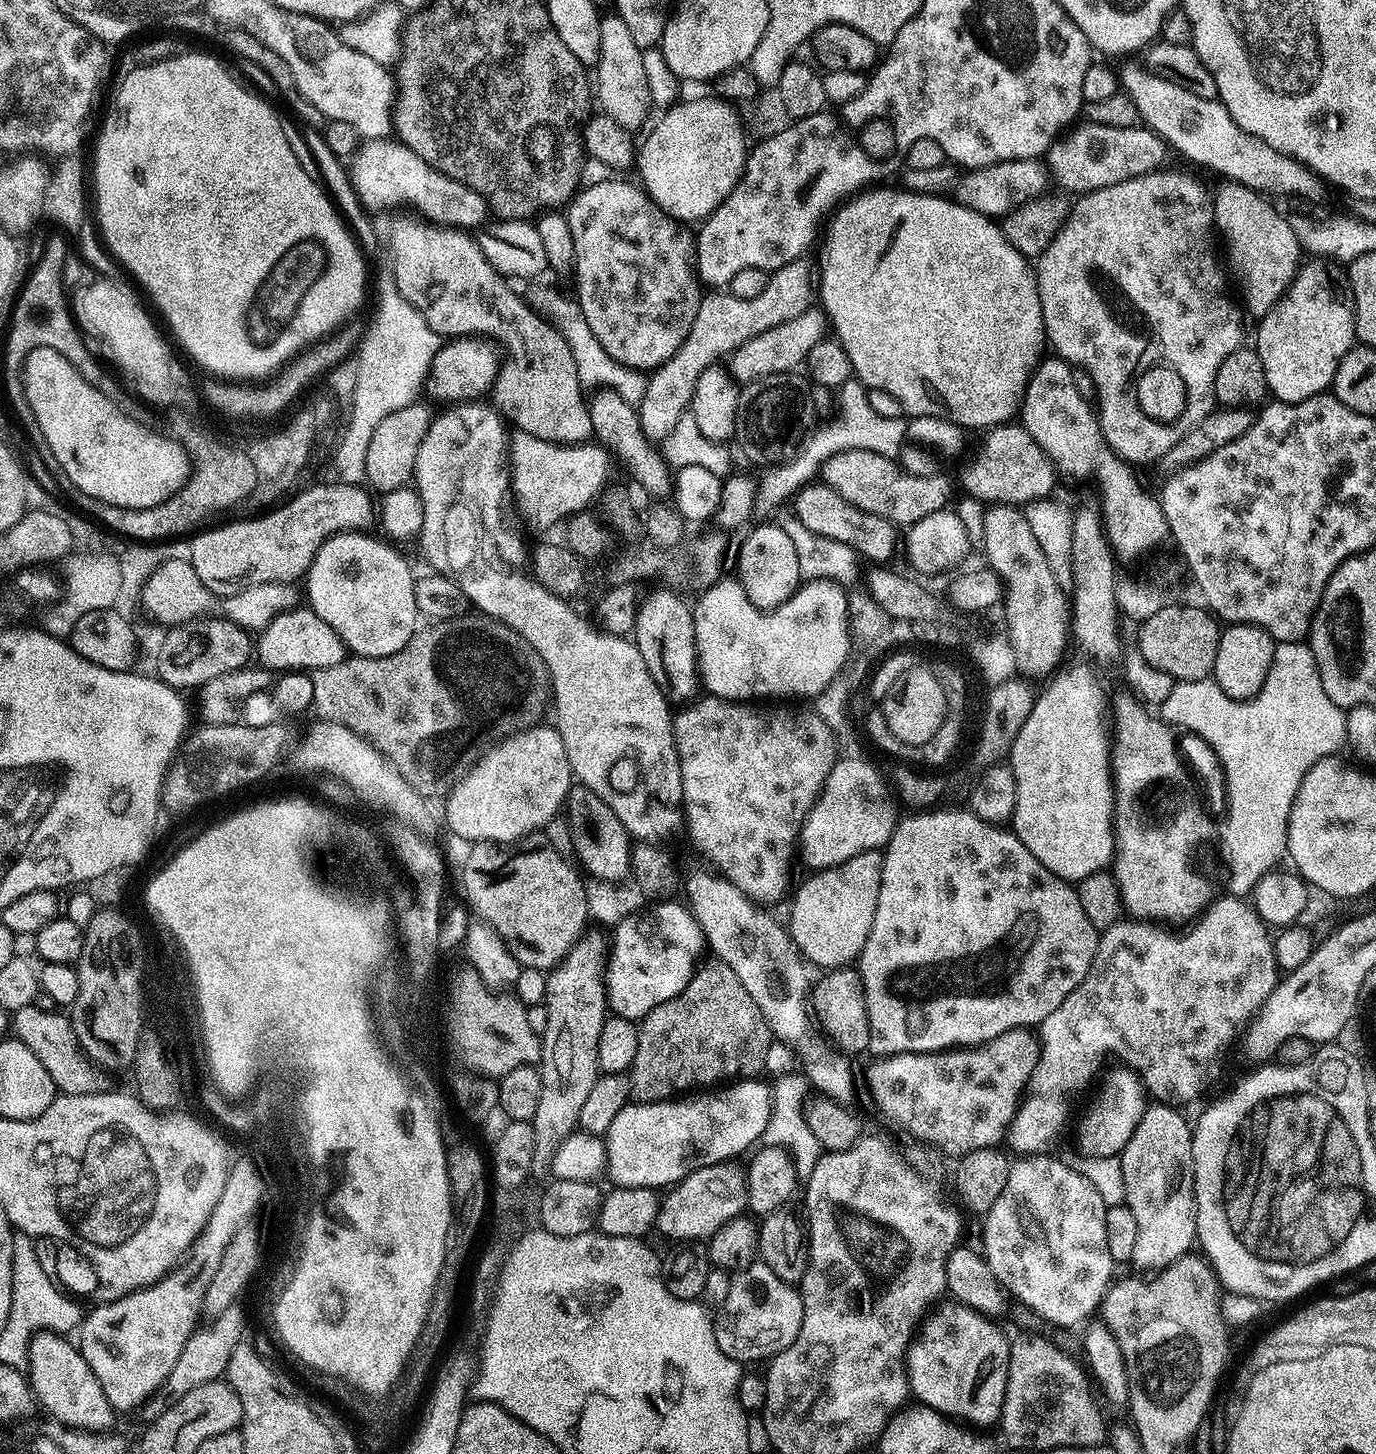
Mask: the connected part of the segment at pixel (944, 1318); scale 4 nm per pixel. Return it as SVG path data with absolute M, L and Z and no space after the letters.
M940 1302L929 1311L918 1325L906 1353L906 1371L911 1395L926 1408L933 1408L943 1416L957 1418L974 1426L995 1425L1002 1414L1006 1378L1008 1377L1009 1337L1004 1337L1002 1329L991 1316L984 1316L966 1304Z

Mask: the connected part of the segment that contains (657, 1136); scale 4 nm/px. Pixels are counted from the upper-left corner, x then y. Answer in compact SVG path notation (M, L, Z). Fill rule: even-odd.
M741 1078L729 1083L727 1086L721 1087L719 1090L712 1090L707 1094L696 1094L691 1098L658 1100L655 1104L642 1104L639 1102L629 1102L625 1104L622 1110L618 1110L618 1118L614 1118L614 1122L610 1122L606 1133L606 1176L608 1174L609 1178L613 1180L611 1182L613 1185L622 1188L651 1188L653 1190L661 1190L660 1188L666 1187L665 1189L667 1189L669 1186L679 1184L681 1180L685 1180L694 1170L705 1168L706 1166L714 1166L715 1164L732 1162L740 1158L740 1155L742 1155L755 1140L757 1143L757 1141L763 1137L764 1131L766 1130L766 1122L770 1122L770 1114L772 1113L772 1090L767 1083L764 1085L762 1081L763 1079L760 1078Z

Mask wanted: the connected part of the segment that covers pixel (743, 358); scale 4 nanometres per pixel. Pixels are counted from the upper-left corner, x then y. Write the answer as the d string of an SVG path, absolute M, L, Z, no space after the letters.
M819 307L807 308L802 314L798 314L798 318L790 318L790 322L782 322L782 326L774 326L774 330L766 330L750 338L750 342L735 348L730 354L732 362L728 364L732 379L745 385L758 378L799 369L799 364L801 367L807 361L810 350L814 350L814 346L825 339L829 328L829 321Z

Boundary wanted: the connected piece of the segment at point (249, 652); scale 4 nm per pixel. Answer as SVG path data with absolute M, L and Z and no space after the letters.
M213 614L205 615L203 618L195 620L187 620L184 624L177 624L169 627L165 634L165 642L162 644L162 650L159 651L158 664L155 675L162 683L168 684L171 688L177 690L185 690L184 688L199 689L212 678L217 678L219 675L226 674L228 671L238 671L249 663L248 660L254 656L254 640L252 640L245 629L240 628L233 620L212 616Z

